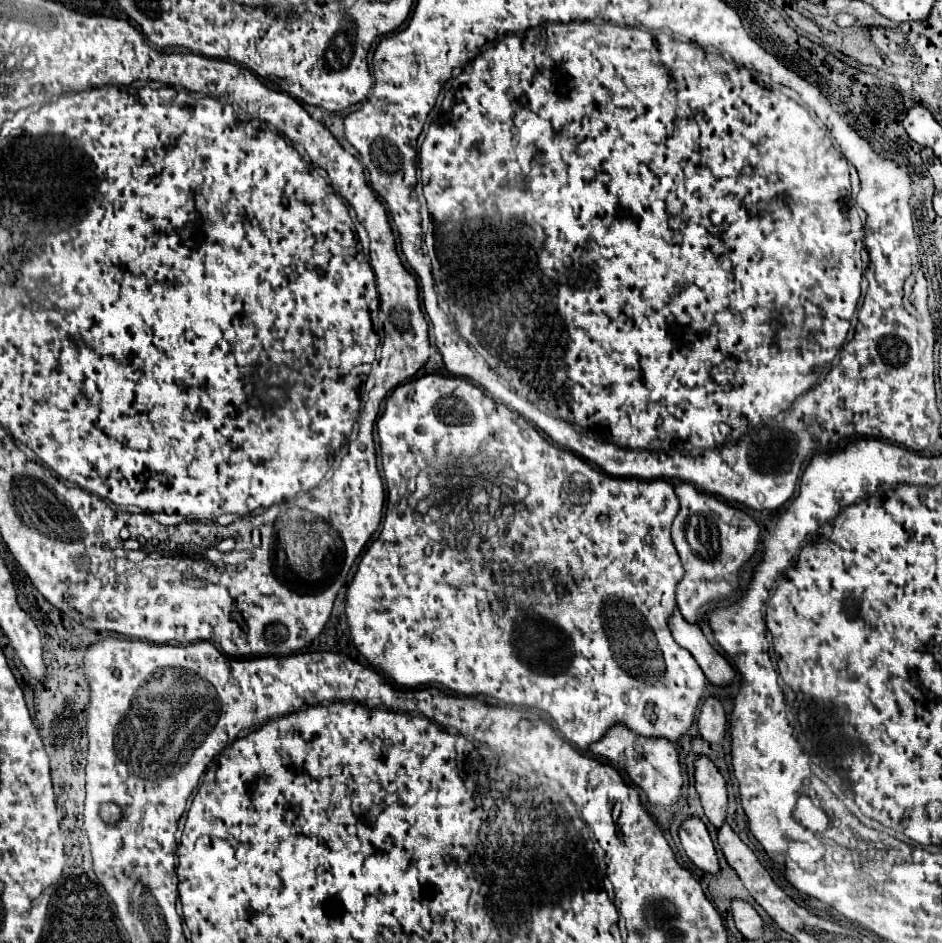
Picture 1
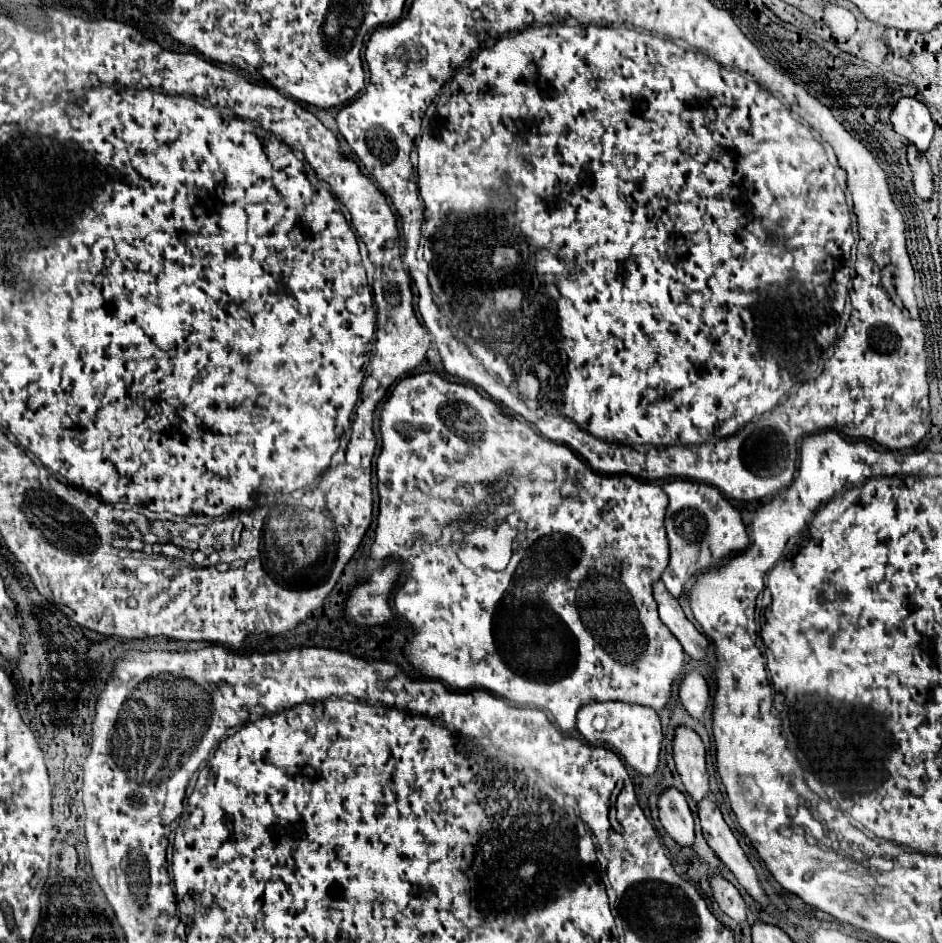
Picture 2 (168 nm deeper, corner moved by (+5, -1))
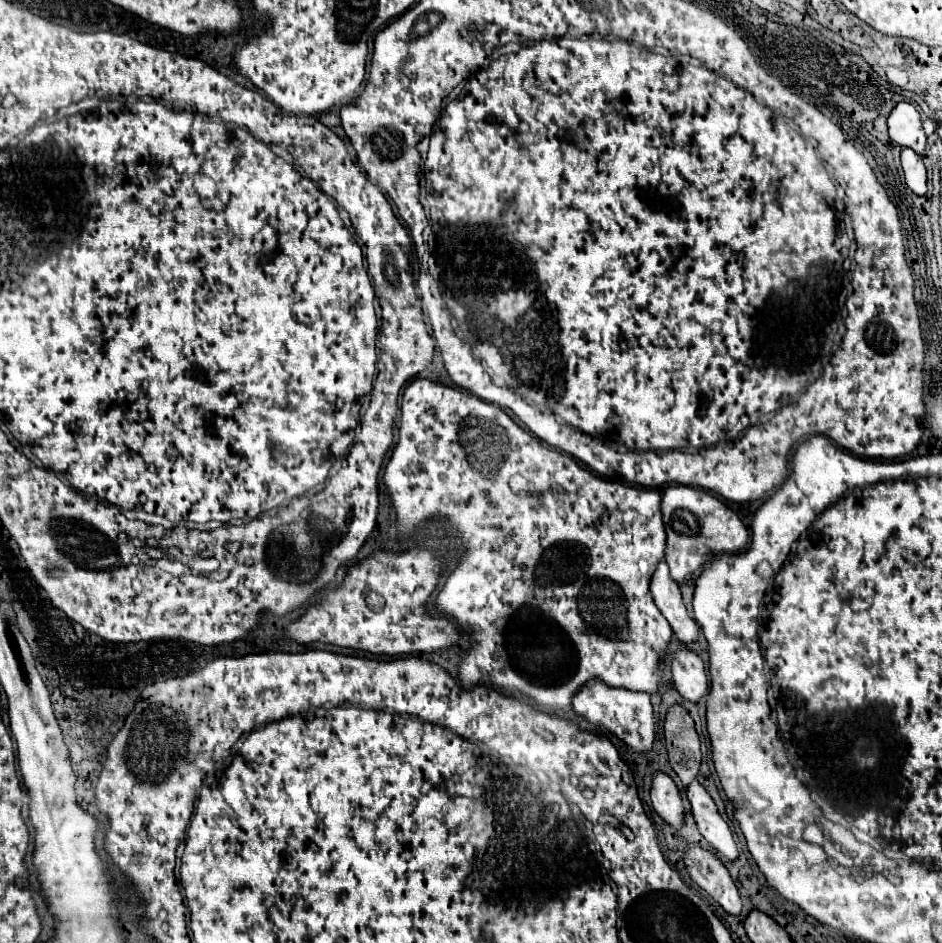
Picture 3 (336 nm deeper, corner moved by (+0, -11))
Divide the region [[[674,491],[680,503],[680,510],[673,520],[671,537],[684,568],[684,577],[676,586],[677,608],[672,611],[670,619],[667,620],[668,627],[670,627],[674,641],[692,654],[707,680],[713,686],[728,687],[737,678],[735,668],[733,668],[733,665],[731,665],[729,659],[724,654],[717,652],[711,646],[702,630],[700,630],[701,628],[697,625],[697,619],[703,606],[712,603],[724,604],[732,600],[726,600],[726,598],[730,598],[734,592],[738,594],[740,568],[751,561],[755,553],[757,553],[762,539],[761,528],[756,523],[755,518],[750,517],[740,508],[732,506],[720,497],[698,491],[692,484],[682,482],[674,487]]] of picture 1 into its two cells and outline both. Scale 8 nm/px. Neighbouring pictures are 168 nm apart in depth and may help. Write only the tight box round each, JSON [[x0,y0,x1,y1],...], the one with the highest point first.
[[671,482,762,624],[667,607,737,687]]

